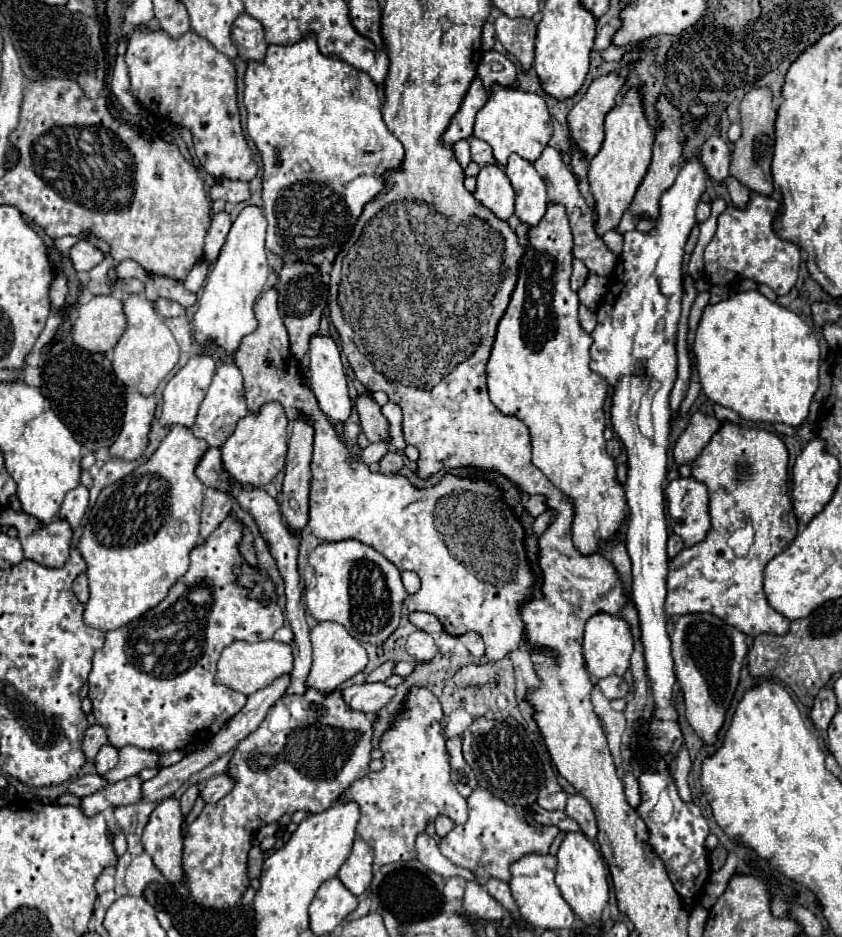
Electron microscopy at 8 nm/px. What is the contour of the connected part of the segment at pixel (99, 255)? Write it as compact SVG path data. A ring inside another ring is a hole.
M79 241L73 249L71 249L71 261L75 265L75 269L81 273L81 275L87 275L95 265L99 265L105 255L101 249L97 249L93 243L89 241Z

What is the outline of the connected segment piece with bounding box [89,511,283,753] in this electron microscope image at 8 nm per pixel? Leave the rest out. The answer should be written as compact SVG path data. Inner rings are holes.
M231 511L227 515L227 519L201 543L197 543L191 553L189 553L189 559L191 559L191 565L189 565L189 571L179 577L175 581L175 585L169 589L169 595L153 609L149 609L145 615L141 615L139 619L123 625L121 629L115 629L115 631L107 631L105 633L105 645L101 649L97 649L93 653L93 667L91 667L91 673L89 673L89 699L93 701L93 715L97 719L97 723L101 727L107 729L107 735L109 735L109 741L115 749L121 749L125 745L137 745L141 749L157 749L159 753L167 753L167 751L173 751L173 749L185 749L193 743L203 743L207 741L209 737L213 737L233 715L237 715L247 697L243 693L237 693L229 687L223 687L223 685L217 685L213 681L215 677L215 665L217 665L217 659L221 655L221 651L231 645L233 641L247 641L247 643L257 643L257 641L265 641L265 639L273 639L273 633L283 625L283 611L279 609L279 605L275 601L271 601L269 605L263 605L259 599L251 599L249 597L249 589L239 585L237 581L237 575L233 573L233 569L241 563L245 563L241 551L239 551L239 543L241 543L241 537L243 537L243 523L239 521L239 517Z

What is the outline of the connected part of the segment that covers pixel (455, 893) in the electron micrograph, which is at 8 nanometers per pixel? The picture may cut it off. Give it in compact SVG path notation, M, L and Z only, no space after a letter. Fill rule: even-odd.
M451 877L451 879L447 879L445 891L443 891L443 897L445 897L445 901L453 901L453 899L463 899L465 883L467 883L467 881L465 881L463 877Z

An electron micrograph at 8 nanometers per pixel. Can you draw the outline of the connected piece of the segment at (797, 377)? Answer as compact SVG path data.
M741 291L725 301L707 305L695 331L693 353L703 393L711 401L733 409L747 421L785 423L797 427L807 419L809 403L819 385L819 343L813 329L777 301L769 301L759 291Z

